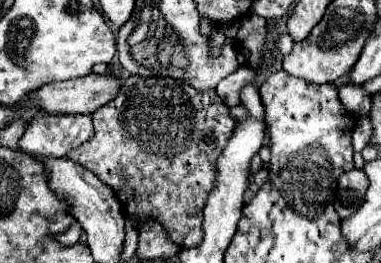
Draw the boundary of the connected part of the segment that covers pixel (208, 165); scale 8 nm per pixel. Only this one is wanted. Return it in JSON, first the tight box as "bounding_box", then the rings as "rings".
{"bounding_box":[66,75,236,247],"rings":[[[130,75],[118,95],[92,115],[96,129],[92,141],[72,149],[66,157],[90,169],[100,181],[112,187],[124,211],[136,223],[148,219],[160,221],[178,247],[198,247],[202,241],[202,207],[206,205],[206,195],[214,189],[216,159],[236,127],[236,119],[230,115],[228,105],[218,99],[216,91],[200,93],[186,81]]]}

